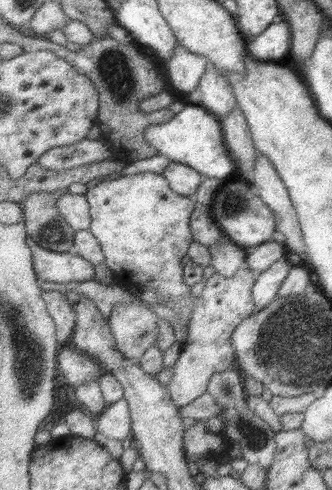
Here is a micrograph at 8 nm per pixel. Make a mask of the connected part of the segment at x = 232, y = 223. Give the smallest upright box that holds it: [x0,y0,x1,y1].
[209,180,277,248]

